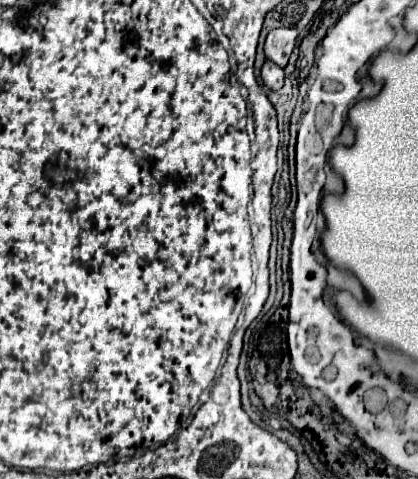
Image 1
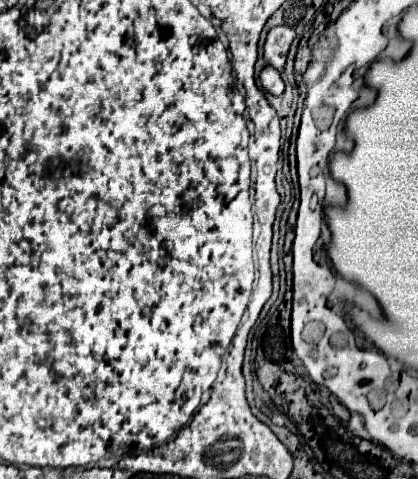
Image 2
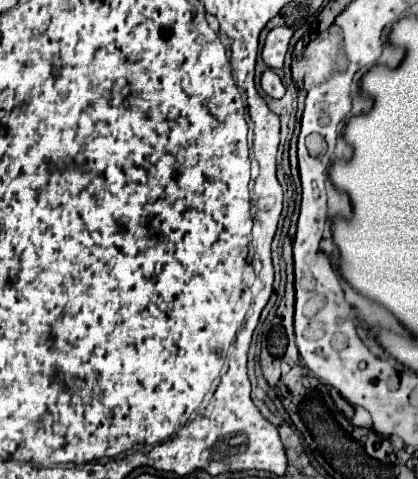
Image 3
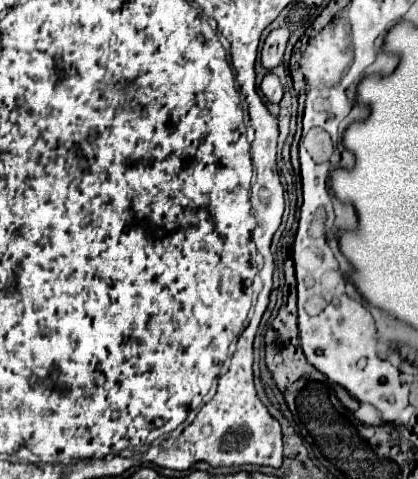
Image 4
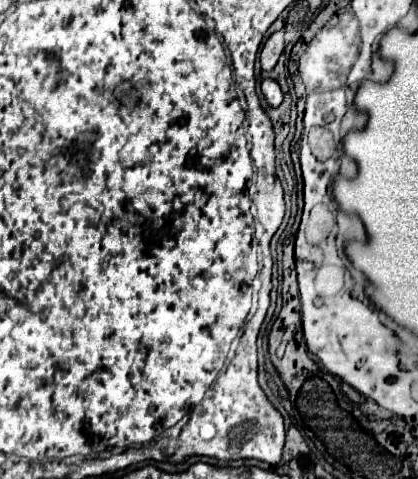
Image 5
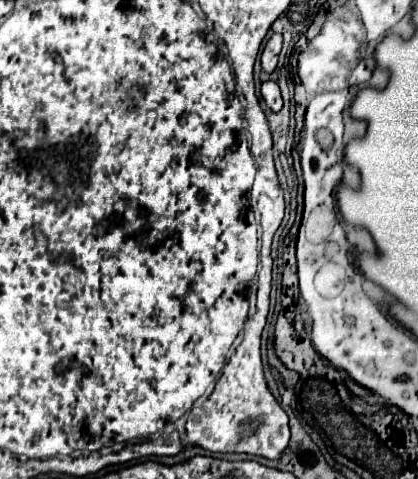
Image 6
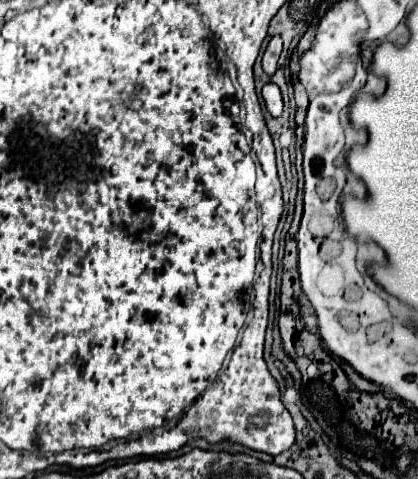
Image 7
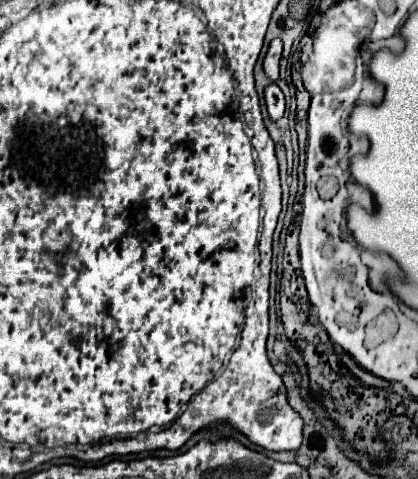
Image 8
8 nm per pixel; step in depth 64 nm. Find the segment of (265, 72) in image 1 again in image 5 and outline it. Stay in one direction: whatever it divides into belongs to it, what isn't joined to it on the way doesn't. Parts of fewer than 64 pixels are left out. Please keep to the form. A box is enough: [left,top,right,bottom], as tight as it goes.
[260,78,284,106]

